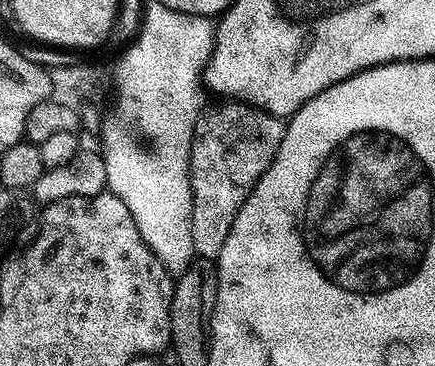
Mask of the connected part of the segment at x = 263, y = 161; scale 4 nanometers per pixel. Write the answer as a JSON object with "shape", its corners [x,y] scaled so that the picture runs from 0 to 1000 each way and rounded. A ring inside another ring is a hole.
{"shape":[[[513,276],[506,284],[506,292],[478,290],[460,311],[439,388],[444,680],[455,705],[487,713],[501,710],[508,669],[517,669],[517,648],[526,648],[526,626],[536,626],[536,604],[554,560],[563,560],[572,527],[582,527],[591,495],[600,495],[609,462],[618,462],[637,429],[637,407],[646,407],[646,374],[655,374],[655,336],[644,317],[547,276]]]}

